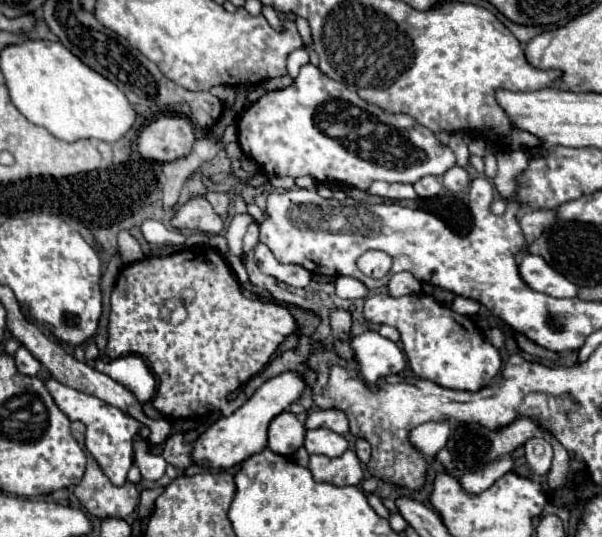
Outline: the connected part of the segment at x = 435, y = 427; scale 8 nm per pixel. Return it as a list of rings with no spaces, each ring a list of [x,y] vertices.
[[[438,420],[438,422],[428,422],[420,424],[410,432],[412,444],[422,450],[426,460],[432,460],[436,452],[447,443],[452,434],[452,424],[450,420]]]

